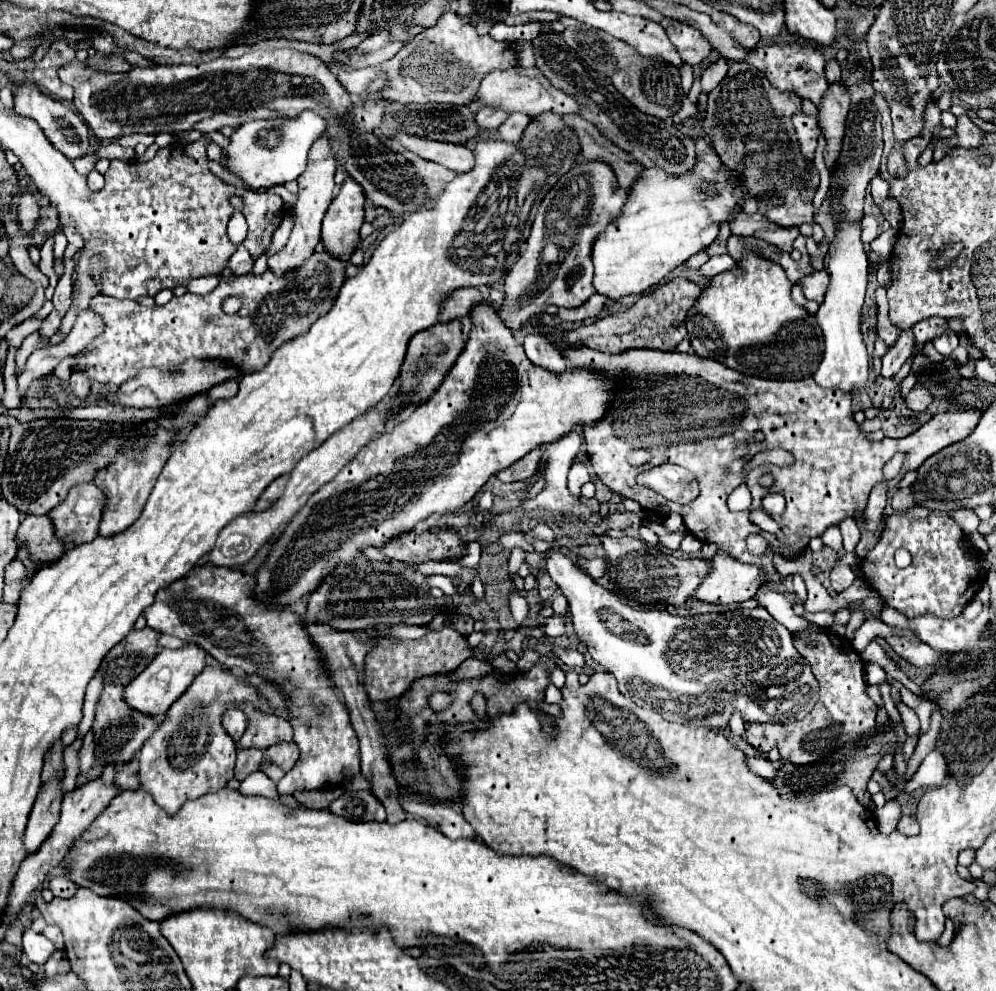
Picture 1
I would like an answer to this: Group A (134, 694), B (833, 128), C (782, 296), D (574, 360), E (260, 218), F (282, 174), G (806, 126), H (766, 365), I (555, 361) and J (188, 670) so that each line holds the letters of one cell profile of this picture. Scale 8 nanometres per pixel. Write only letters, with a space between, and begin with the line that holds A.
A J
B
C H
D
E
F
G
I

